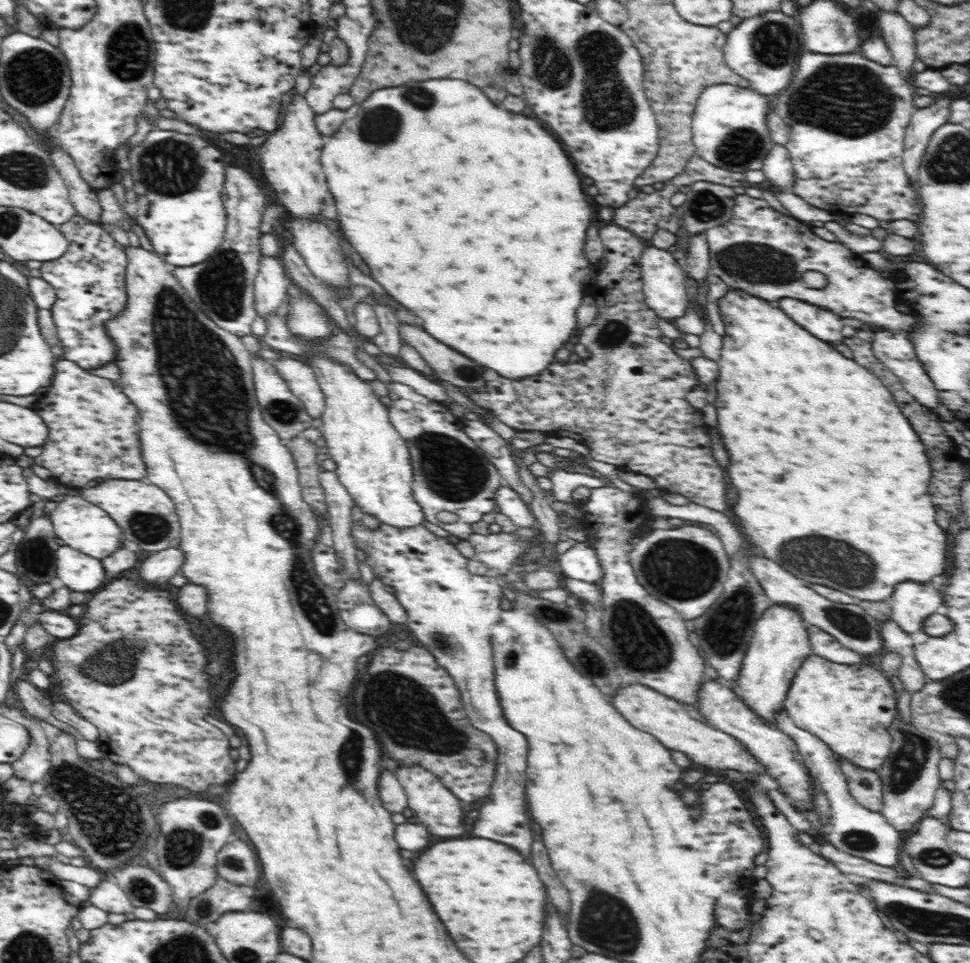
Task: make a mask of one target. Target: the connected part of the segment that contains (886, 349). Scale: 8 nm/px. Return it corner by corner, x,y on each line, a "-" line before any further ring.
876,331
873,333
874,356
900,379
905,390
918,403
930,410
939,405
941,394
916,356
914,343
905,333

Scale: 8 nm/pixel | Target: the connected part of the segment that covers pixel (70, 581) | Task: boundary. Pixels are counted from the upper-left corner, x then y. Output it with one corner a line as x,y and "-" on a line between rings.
65,544
56,552
56,574
74,592
92,592
108,583
101,560
94,560

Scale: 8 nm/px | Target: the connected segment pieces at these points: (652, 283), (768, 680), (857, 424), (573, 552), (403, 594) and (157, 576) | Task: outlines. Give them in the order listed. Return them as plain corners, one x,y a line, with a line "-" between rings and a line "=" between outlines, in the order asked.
655,246
644,247
644,252
641,254
638,265
645,303
651,308
654,314
670,322
675,318
684,316
689,305
685,274
680,264
672,257
672,253
=
770,604
752,625
754,634
745,650
738,678
731,689
739,695
749,710
775,728
776,714
785,708
784,700
790,684
804,660
811,655
807,625
799,610
779,604
=
732,288
724,297
719,298
717,303
725,334
722,336
720,360
717,360
719,372
715,380
714,405
718,412
716,429
720,430
720,436
728,448
730,484
738,490
738,500
732,510
740,518
744,534
750,538
750,542
758,546
766,558
776,561
796,578
805,580
808,584
828,586
858,600
888,601
896,584
903,583
904,580
913,580
922,584
936,584
942,581
942,574
950,570
946,564
946,558
951,548
948,548
950,540
946,540
946,532
940,530
940,526
936,524
934,504
924,504
924,498
928,492
928,480
930,480
928,458
924,454
924,446
920,438
914,434
908,420
902,416
898,404
886,385
871,370
858,366
854,359
844,358
830,344
816,340
816,336
812,336
811,332
792,322
792,319
788,318
780,308
776,308
767,300
760,300
743,290
=
577,542
566,552
558,555
561,574
589,583
599,583
603,570
597,559
596,551
586,542
=
362,522
352,527
352,539
356,548
362,549
367,555
366,562
371,566
377,578
380,578
385,585
394,588
394,595
407,612
408,628
414,632
414,636
420,640
415,642
426,646
435,656
435,660
441,667
444,667
448,674
454,679
465,713
471,725
492,737
498,750
496,762
496,778
490,794
480,802
480,814
478,822
474,826
474,836
488,838
488,840
500,840
502,844
508,844
516,848
524,858
530,858
532,848
532,826
527,809
525,793
526,774
528,758
528,742
526,736
511,727
505,719
500,699
495,687
495,668
493,663
493,650
491,647
492,632
500,618
502,610
502,596
509,594
509,591
494,576
489,573
477,574
468,568
470,559
464,558
454,544
447,538
437,537
436,531
429,526
418,526
414,528
394,528
384,523
375,530
366,529
=
174,544
147,556
140,566
138,577
140,576
141,582
147,586
150,584
157,586
180,573
182,564
184,564
184,551

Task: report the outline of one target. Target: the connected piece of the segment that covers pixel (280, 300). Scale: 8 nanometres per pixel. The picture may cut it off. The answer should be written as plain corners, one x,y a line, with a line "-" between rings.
262,255
254,282
254,307
256,314
266,318
284,306
292,280
281,259

